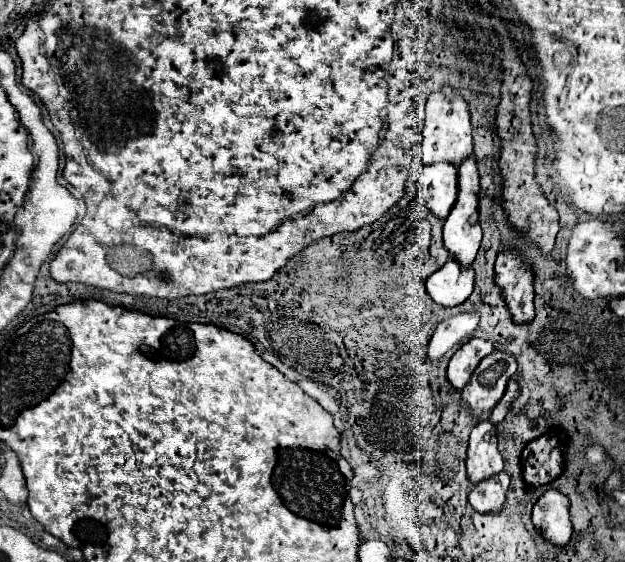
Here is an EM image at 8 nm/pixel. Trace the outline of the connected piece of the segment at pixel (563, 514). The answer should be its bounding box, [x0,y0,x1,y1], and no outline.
[532,488,572,546]

